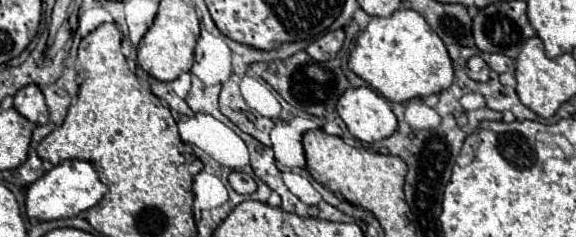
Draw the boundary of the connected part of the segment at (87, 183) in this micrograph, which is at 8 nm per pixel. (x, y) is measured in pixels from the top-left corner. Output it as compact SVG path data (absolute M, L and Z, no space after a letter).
M66 160L30 184L26 192L26 214L28 218L36 220L58 220L58 218L72 218L88 208L96 206L102 196L106 194L106 186L100 182L98 172L90 162L84 160Z

